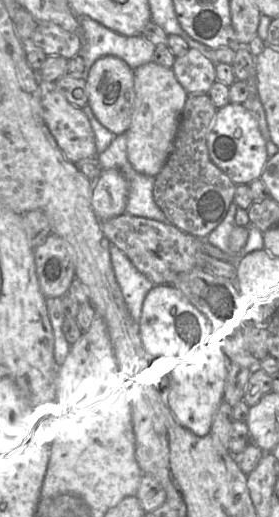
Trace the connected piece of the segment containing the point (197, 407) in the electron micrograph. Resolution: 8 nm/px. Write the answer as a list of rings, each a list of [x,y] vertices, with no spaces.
[[[159,285],[144,300],[140,337],[160,393],[176,420],[198,436],[210,433],[227,376],[227,353],[215,330],[175,287]]]

